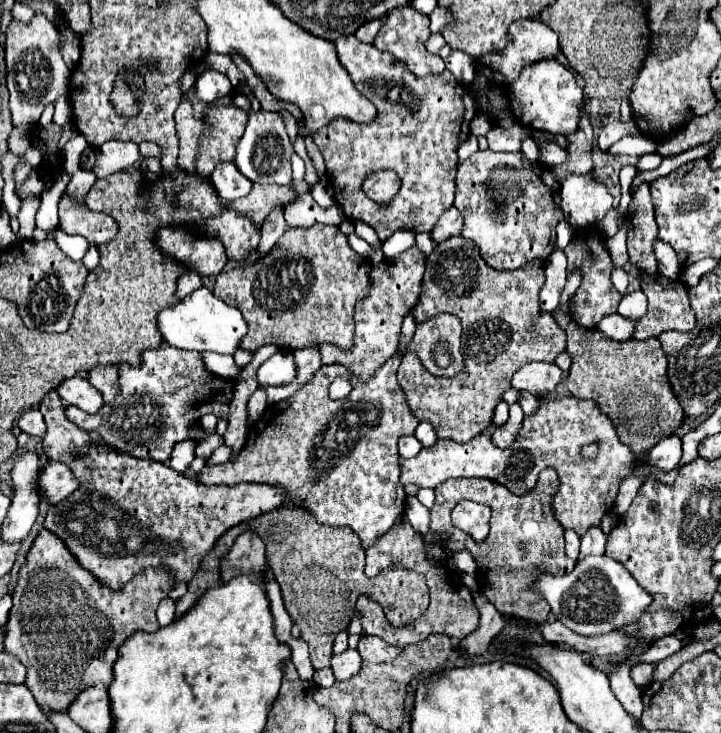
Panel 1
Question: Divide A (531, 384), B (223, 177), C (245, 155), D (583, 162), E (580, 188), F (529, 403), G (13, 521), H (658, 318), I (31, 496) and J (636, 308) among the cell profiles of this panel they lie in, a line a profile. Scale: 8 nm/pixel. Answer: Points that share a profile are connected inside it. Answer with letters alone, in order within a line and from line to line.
A
B
C
D
E
F
G I
H
J

